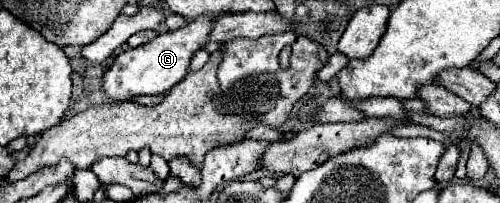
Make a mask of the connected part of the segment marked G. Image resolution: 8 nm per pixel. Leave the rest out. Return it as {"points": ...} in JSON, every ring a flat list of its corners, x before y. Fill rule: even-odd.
{"points":[[198,18,198,22,188,22,188,26,178,30,168,30,158,34,152,42,126,50,116,56,110,70,104,74,104,92,112,102,124,102,134,96,152,96,152,94,166,94,174,84,178,84,186,72,190,58,196,54,198,48,204,48,208,36,214,28,216,18]]}

